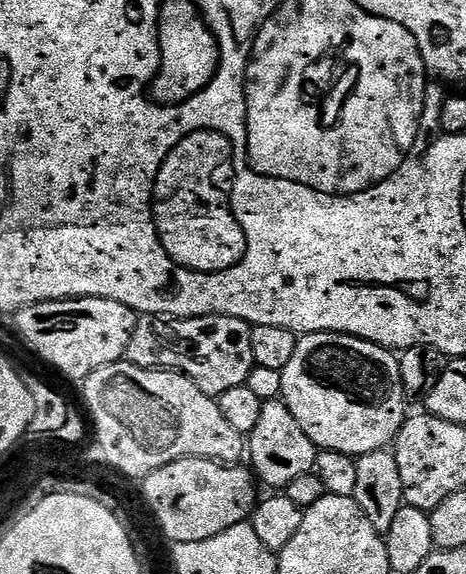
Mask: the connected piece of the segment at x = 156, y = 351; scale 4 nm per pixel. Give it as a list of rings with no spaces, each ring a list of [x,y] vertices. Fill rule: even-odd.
[[[223,315],[185,321],[142,317],[135,322],[124,359],[139,367],[139,372],[181,375],[183,379],[192,381],[200,393],[221,397],[238,387],[245,387],[254,371],[251,330],[250,324],[243,319]]]

